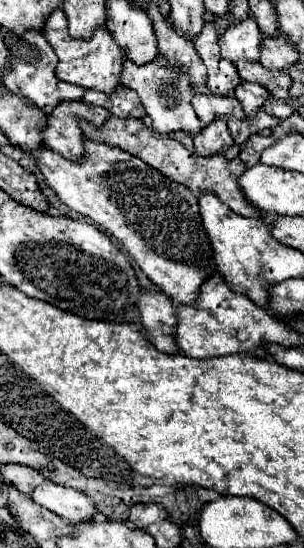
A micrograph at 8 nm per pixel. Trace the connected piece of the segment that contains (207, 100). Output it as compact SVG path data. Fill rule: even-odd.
M196 93L192 105L198 117L204 121L204 125L216 117L226 117L226 115L234 115L238 119L244 117L242 105L238 103L236 97L214 97L212 93Z

